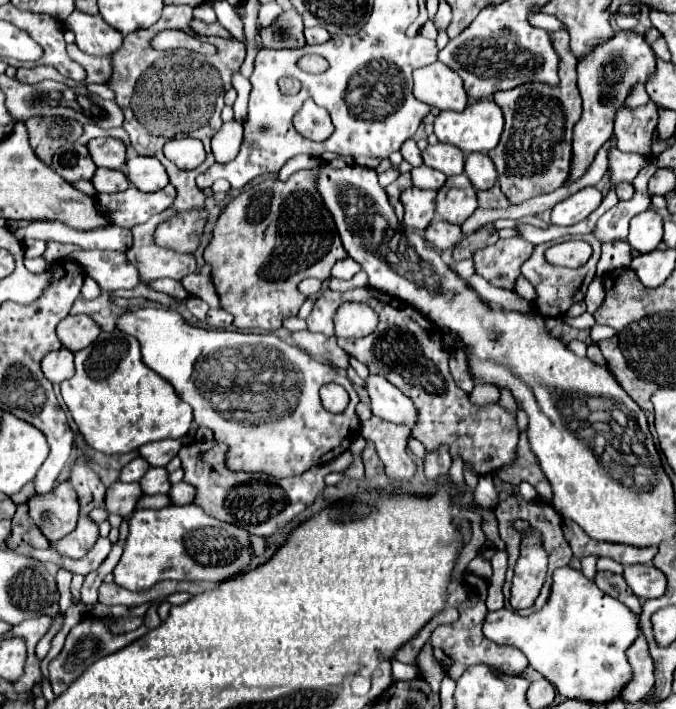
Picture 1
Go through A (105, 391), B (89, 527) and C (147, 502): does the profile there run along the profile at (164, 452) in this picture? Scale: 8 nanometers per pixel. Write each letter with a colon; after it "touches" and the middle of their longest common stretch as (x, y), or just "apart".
A: touches (160, 440)
B: apart
C: apart

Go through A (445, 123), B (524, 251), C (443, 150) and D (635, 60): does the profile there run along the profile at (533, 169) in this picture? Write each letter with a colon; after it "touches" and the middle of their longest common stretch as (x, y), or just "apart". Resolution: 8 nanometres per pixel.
A: touches (503, 125)
B: apart
C: apart
D: touches (577, 121)

